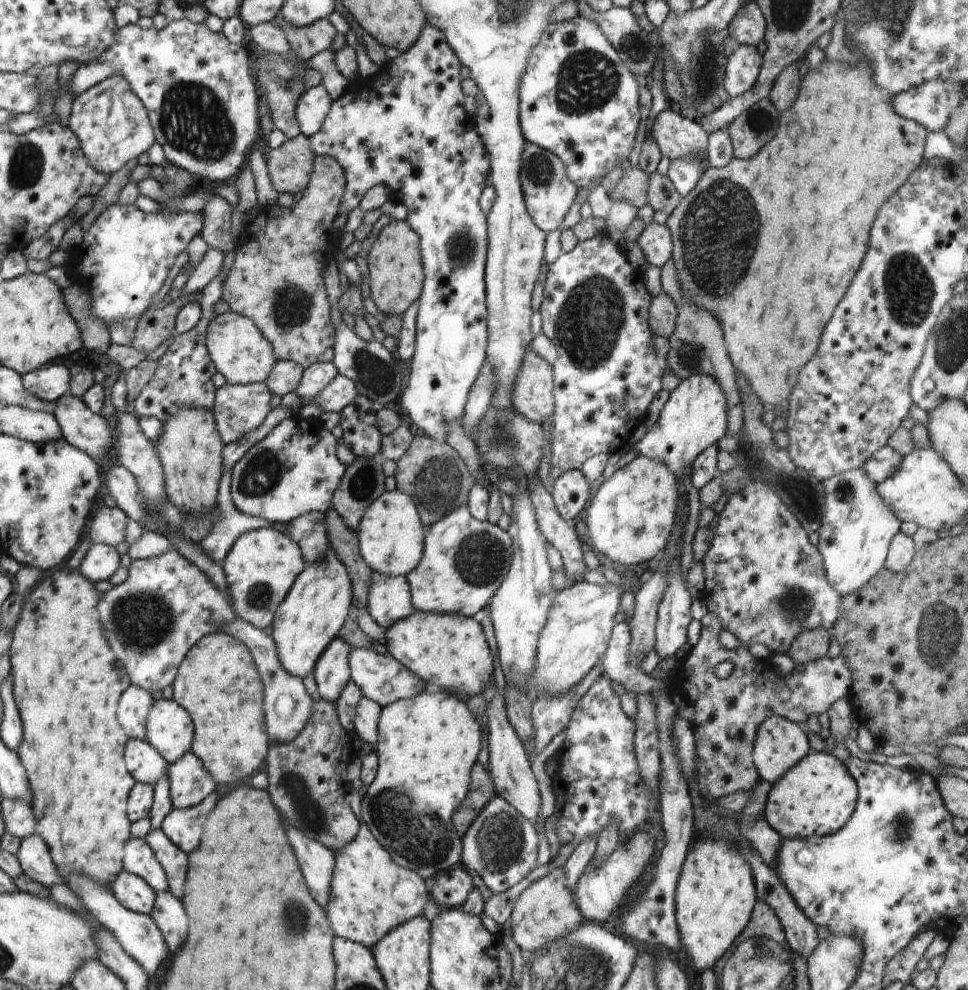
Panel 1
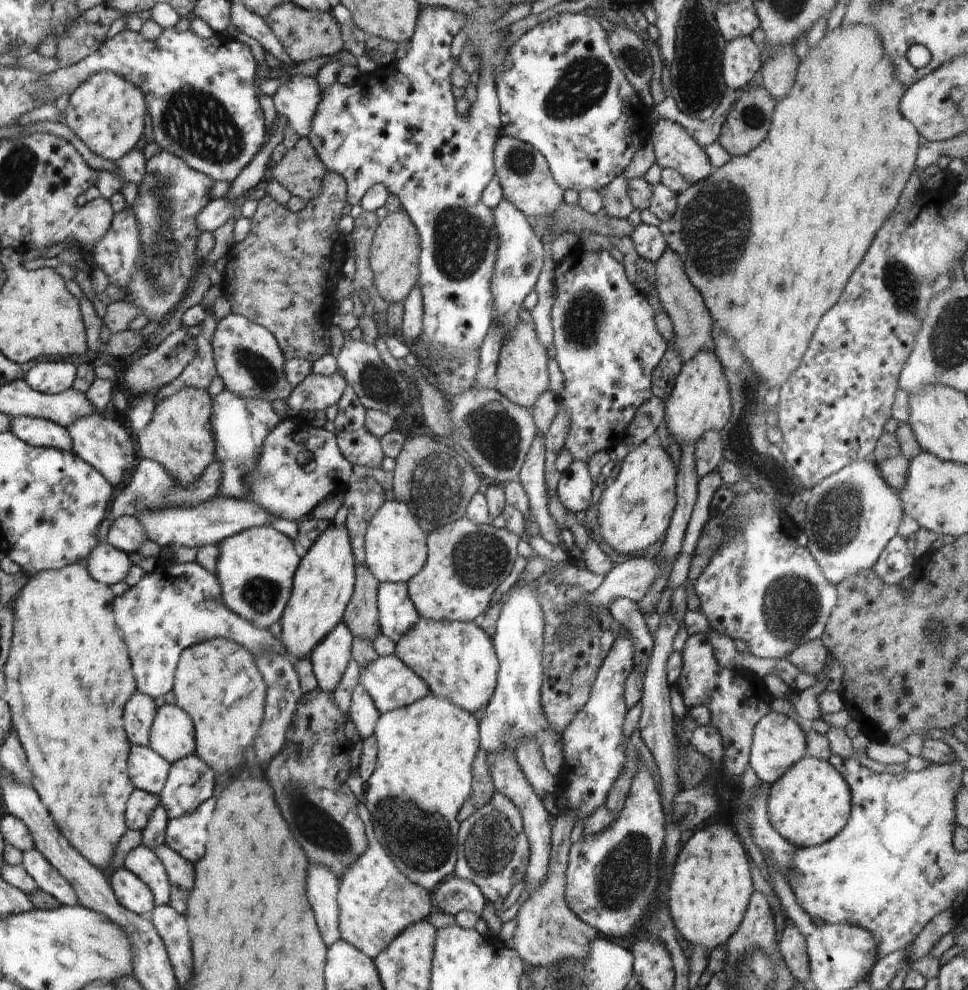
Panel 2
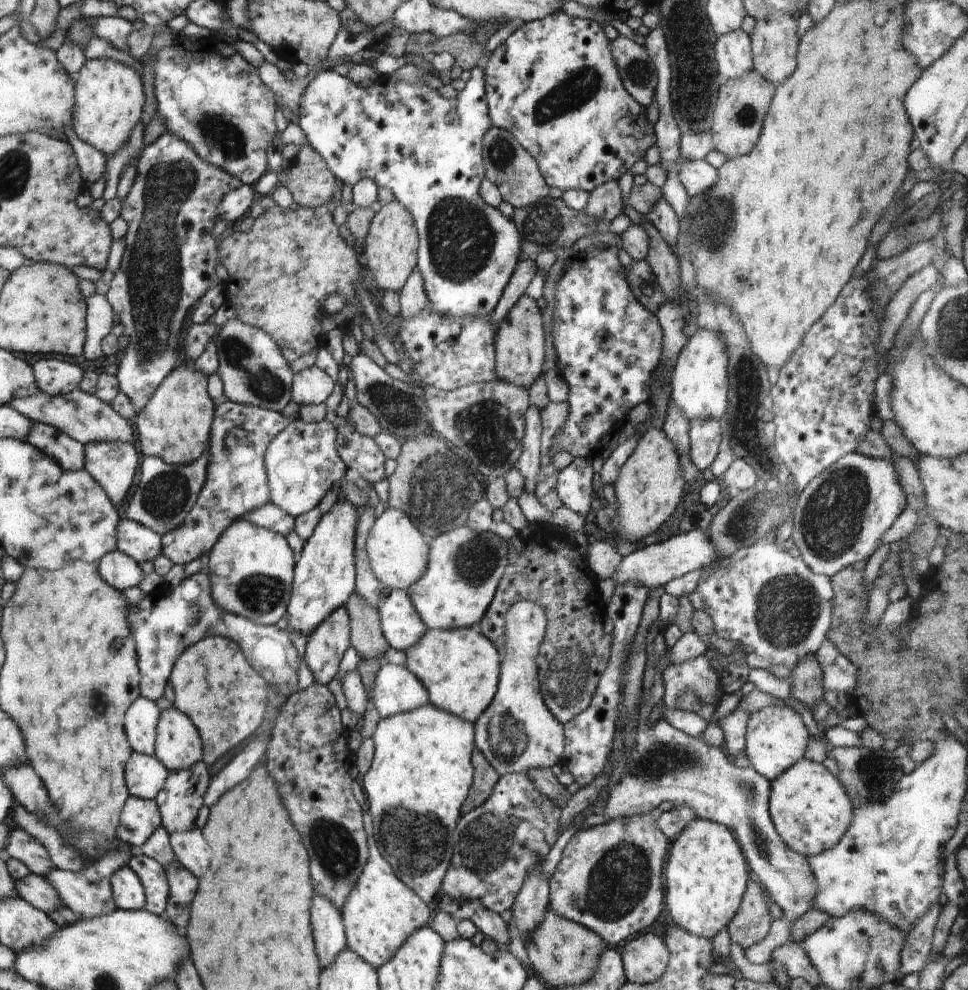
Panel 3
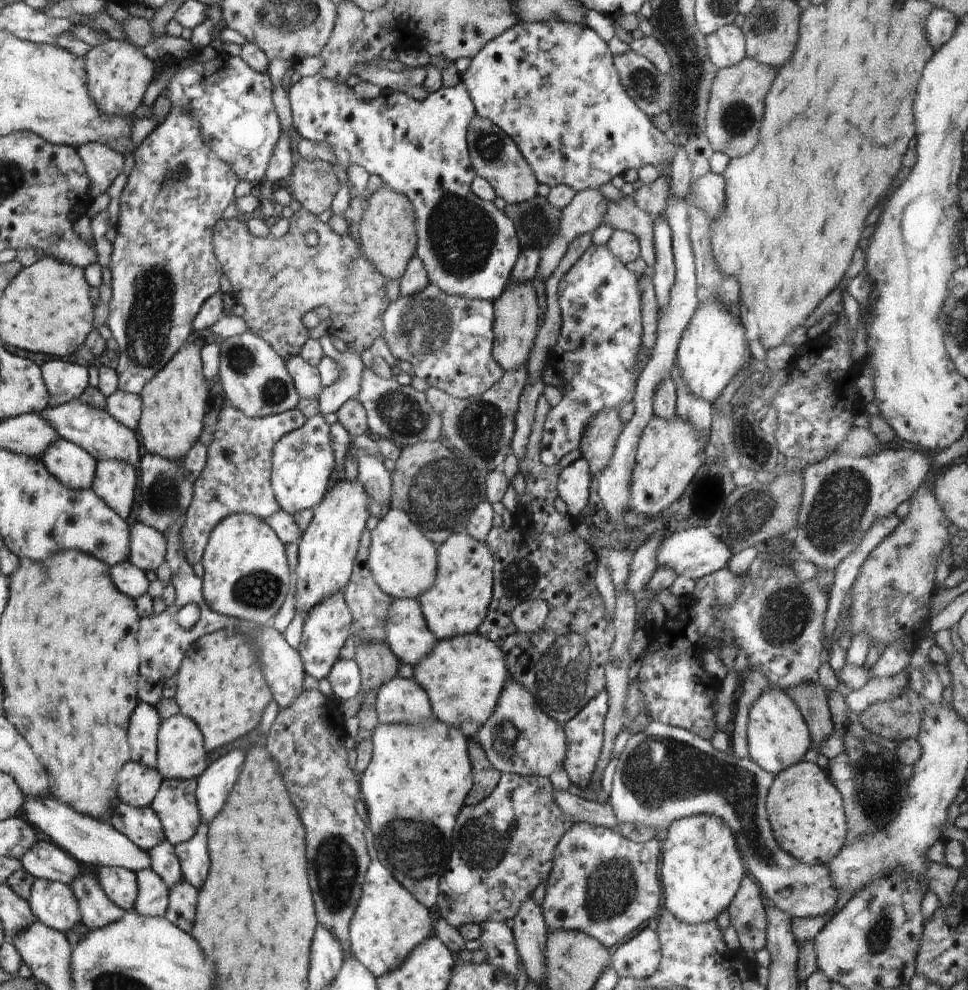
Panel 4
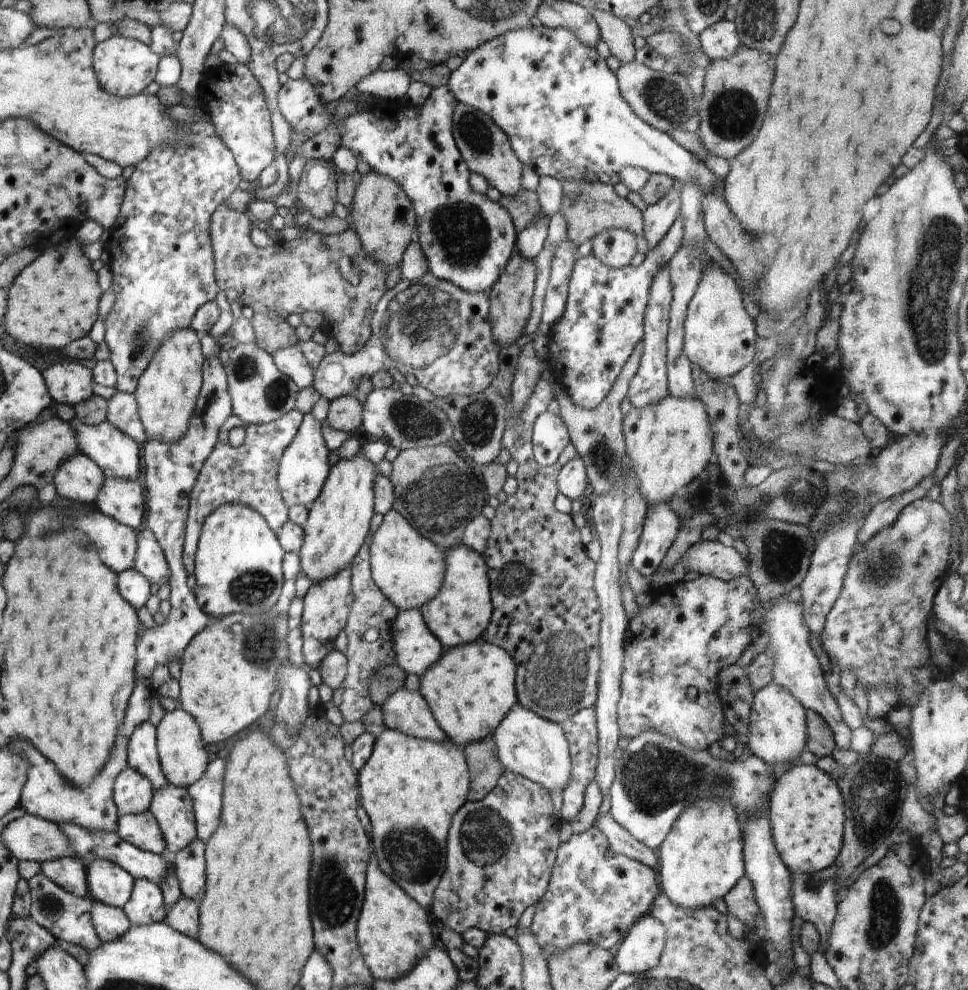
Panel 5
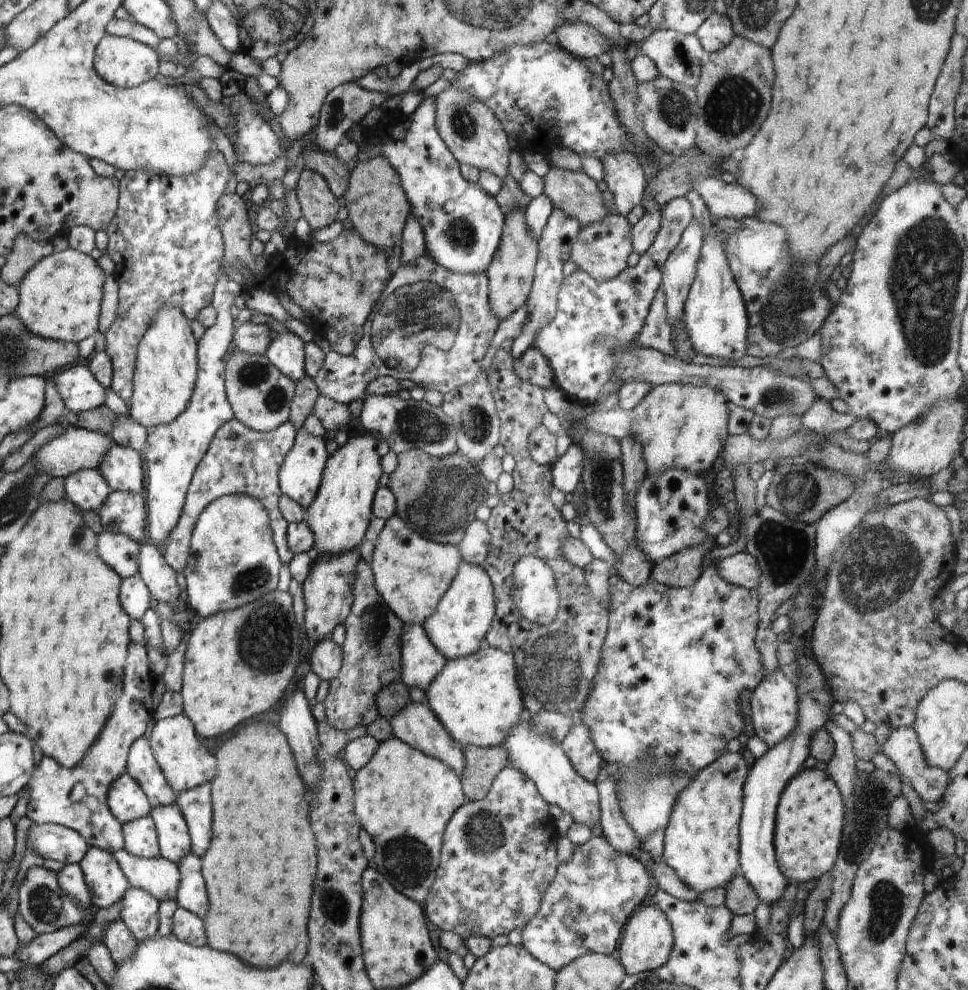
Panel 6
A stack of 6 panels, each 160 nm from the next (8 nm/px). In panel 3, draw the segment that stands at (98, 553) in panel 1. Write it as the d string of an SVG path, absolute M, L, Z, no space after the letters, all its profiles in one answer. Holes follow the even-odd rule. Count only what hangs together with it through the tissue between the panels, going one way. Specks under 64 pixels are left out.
M118 550L109 552L97 563L101 577L114 588L124 592L126 588L138 586L144 580L144 572L138 563Z

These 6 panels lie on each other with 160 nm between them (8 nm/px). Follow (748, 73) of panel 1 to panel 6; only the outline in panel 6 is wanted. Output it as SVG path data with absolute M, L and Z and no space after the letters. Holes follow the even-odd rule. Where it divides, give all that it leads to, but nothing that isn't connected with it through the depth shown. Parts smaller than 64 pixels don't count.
M714 11L695 32L706 54L721 51L735 35L728 15L718 14Z

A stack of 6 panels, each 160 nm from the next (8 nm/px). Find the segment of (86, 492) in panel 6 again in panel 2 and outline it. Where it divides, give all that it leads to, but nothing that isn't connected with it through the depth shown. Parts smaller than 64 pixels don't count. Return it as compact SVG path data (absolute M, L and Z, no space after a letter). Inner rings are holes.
M13 417L10 431L34 447L52 447L74 452L73 439L68 429L54 421L38 417Z

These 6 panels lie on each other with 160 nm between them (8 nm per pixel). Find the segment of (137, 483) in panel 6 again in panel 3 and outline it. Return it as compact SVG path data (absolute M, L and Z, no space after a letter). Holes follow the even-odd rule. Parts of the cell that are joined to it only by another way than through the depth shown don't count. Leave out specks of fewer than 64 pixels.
M80 389L68 395L50 396L38 392L35 395L13 400L8 406L17 409L32 422L44 423L65 432L74 440L87 445L88 443L135 442L130 424L120 414L116 414L108 403L95 394L82 392Z

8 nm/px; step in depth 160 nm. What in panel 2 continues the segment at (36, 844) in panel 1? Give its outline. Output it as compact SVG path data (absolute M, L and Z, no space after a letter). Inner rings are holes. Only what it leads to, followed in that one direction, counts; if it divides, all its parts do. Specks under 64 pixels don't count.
M38 849L23 852L22 866L37 881L37 885L62 905L75 907L79 904L75 888L52 866Z

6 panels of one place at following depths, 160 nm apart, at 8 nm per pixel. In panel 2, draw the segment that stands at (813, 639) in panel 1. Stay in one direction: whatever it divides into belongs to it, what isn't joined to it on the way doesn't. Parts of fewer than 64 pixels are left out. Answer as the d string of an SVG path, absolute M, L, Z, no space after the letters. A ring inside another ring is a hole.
M821 637L805 642L795 648L788 656L788 660L802 672L810 676L817 676L827 666L829 652Z

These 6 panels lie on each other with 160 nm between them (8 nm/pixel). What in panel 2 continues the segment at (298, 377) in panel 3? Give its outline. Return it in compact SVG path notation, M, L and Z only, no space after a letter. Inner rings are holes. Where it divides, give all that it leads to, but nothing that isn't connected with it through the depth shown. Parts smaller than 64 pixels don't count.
M336 372L330 376L310 373L298 386L292 389L285 400L289 410L302 415L305 412L325 411L335 405L344 394L347 382L344 375Z

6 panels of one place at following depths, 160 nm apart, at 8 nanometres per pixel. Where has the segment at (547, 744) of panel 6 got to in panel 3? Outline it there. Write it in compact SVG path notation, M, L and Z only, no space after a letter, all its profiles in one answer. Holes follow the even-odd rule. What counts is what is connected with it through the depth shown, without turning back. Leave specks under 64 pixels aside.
M531 600L515 602L505 613L505 652L496 694L473 724L476 748L500 777L508 773L525 773L530 769L550 769L563 762L563 724L546 708L535 661L546 628L545 608Z

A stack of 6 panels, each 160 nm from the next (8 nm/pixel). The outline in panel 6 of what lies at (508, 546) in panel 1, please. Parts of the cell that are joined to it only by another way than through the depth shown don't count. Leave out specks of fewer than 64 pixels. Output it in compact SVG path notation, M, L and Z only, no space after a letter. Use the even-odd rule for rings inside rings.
M462 561L459 564L456 576L450 583L450 588L437 604L436 612L429 616L422 624L430 642L438 649L438 652L445 656L446 660L459 659L477 653L480 647L485 645L486 638L490 630L492 619L495 615L495 598L490 577L480 566Z

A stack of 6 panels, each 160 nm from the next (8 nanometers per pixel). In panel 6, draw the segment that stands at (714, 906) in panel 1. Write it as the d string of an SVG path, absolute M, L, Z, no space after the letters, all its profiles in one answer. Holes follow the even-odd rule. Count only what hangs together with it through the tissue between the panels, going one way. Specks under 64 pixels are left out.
M726 751L712 764L692 776L690 782L678 793L669 821L664 827L663 861L671 866L683 883L697 894L724 887L740 874L739 868L739 822L743 807L744 785L748 767L742 752Z

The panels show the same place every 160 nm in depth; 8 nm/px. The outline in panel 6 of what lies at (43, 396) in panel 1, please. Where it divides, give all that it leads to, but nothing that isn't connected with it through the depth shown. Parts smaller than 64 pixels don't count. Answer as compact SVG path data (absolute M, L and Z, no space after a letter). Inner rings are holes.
M76 364L66 370L60 370L52 375L59 390L66 411L77 414L104 405L106 390L100 386L100 381L93 375L88 365Z

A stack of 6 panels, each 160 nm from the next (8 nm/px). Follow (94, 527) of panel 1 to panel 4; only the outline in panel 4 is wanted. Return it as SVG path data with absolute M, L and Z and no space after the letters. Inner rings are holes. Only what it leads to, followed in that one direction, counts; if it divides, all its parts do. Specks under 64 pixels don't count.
M132 522L132 555L130 562L140 570L148 572L160 568L165 562L167 540L165 536L150 525Z

